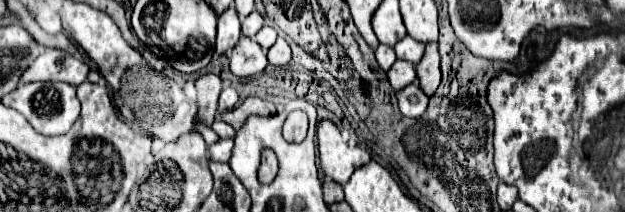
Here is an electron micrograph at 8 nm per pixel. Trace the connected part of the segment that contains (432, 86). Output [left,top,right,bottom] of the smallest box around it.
[417,43,441,97]

